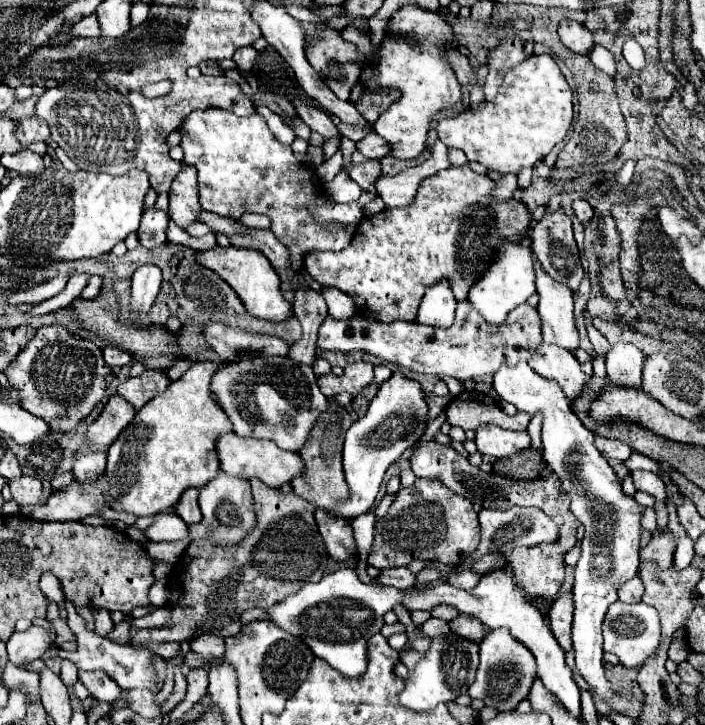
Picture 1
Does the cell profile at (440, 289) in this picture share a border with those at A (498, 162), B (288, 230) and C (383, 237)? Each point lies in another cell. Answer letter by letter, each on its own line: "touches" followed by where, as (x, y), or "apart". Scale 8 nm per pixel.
A: apart
B: apart
C: touches (433, 285)

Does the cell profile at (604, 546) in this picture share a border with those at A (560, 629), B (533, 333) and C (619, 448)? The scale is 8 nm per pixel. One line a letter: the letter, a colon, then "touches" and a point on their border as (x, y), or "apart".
A: touches (572, 619)
B: touches (509, 365)
C: touches (599, 450)

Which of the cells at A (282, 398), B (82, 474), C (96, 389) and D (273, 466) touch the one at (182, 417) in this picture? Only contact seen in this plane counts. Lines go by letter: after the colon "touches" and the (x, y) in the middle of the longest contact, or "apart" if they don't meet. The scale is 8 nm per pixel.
A: touches (217, 401)
B: touches (106, 463)
C: apart
D: touches (216, 448)

